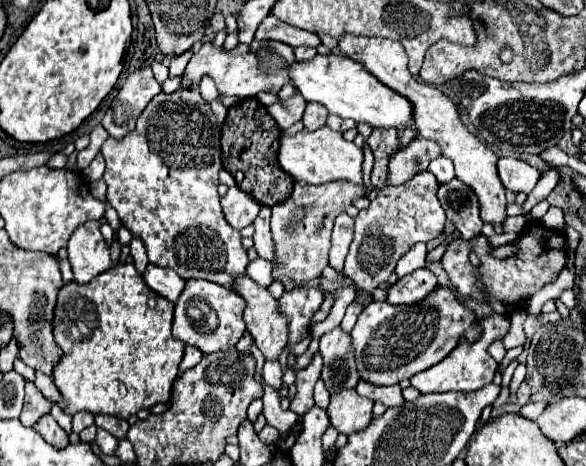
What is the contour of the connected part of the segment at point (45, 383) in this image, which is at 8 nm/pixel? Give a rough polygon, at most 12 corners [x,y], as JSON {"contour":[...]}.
{"contour":[[35,371],[35,385],[61,407],[61,395],[49,375]]}

